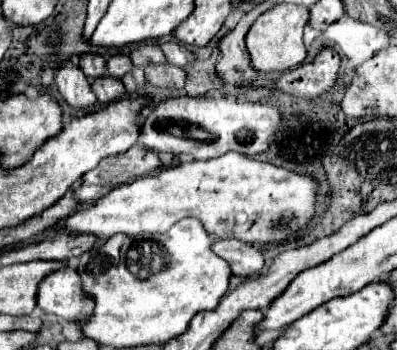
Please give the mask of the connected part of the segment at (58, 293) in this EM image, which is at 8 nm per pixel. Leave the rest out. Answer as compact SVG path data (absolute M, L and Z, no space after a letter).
M70 262L66 268L46 276L38 288L38 306L68 322L76 322L80 314L92 314L92 302L80 290L80 274Z

